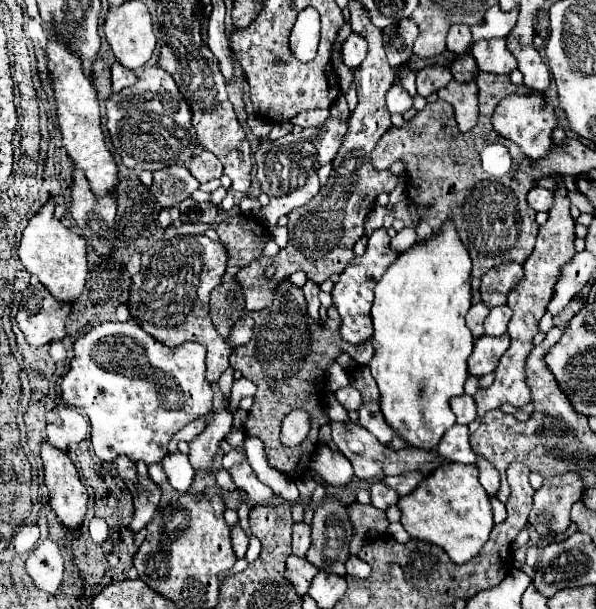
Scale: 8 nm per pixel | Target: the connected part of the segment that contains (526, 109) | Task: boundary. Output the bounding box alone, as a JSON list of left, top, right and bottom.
[492,93,558,161]

